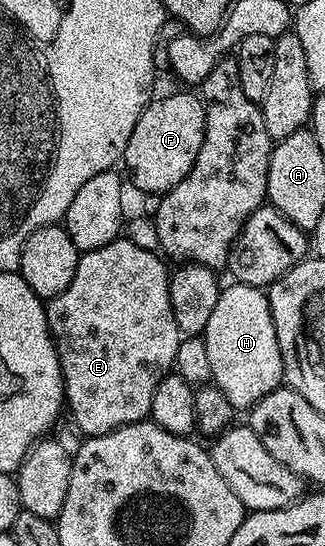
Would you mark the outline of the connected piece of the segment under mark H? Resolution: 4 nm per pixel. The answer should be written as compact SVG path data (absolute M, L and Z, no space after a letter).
M226 285L222 289L219 301L215 304L215 312L211 312L211 320L207 320L203 337L211 359L212 385L222 390L233 407L245 412L259 400L263 400L263 396L267 396L282 385L285 369L279 340L275 336L275 320L273 310L269 307L268 293L260 286L232 285Z

